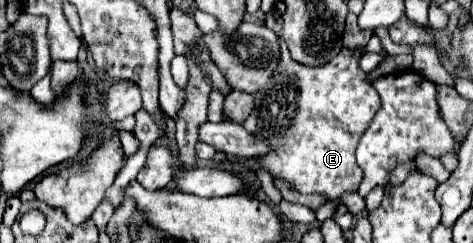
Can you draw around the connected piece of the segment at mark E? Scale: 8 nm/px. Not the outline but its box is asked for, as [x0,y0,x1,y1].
[242,39,380,199]

